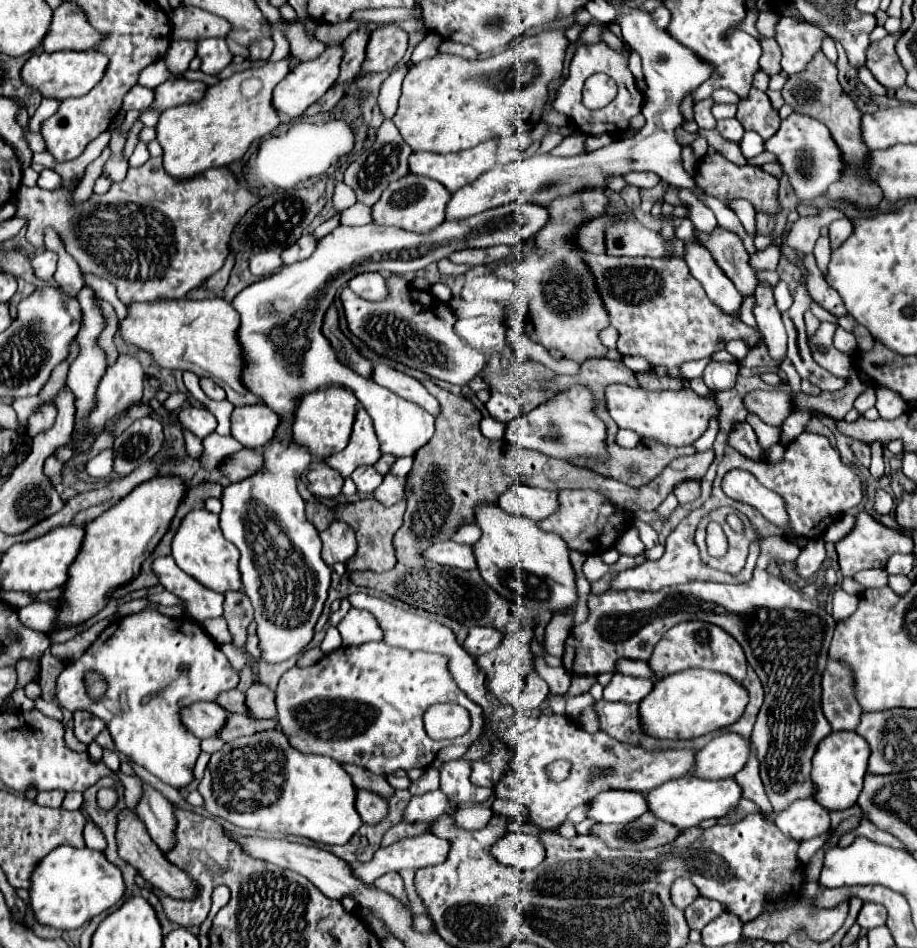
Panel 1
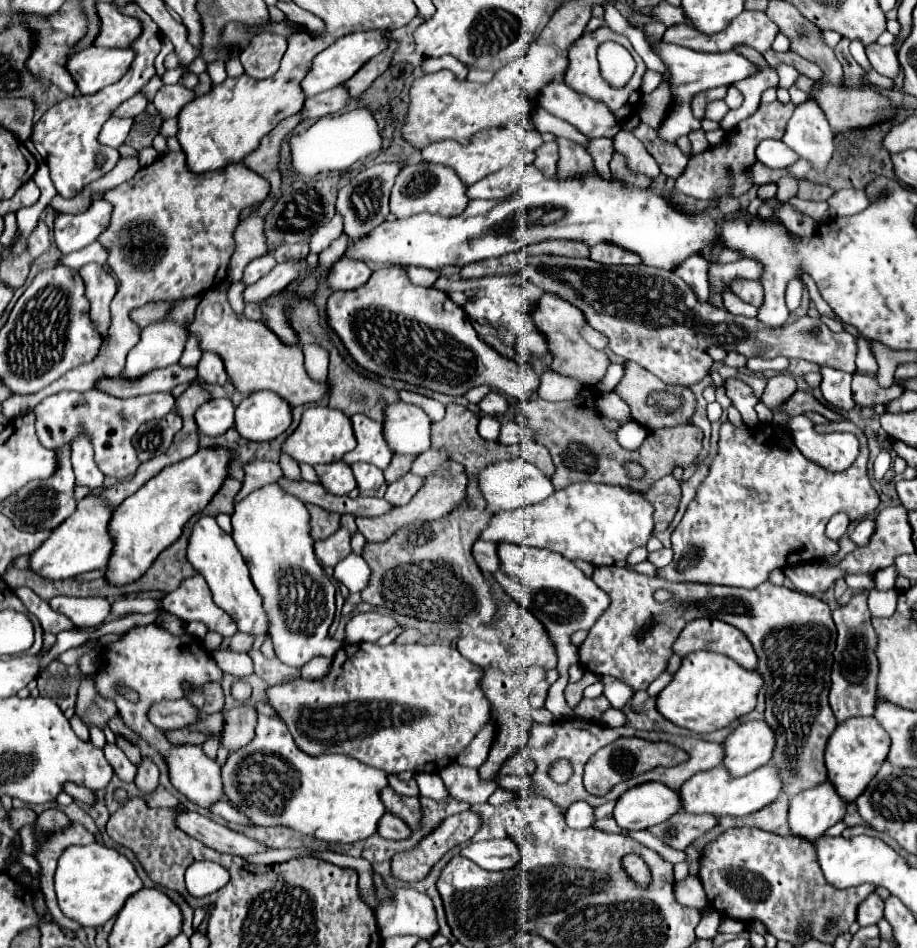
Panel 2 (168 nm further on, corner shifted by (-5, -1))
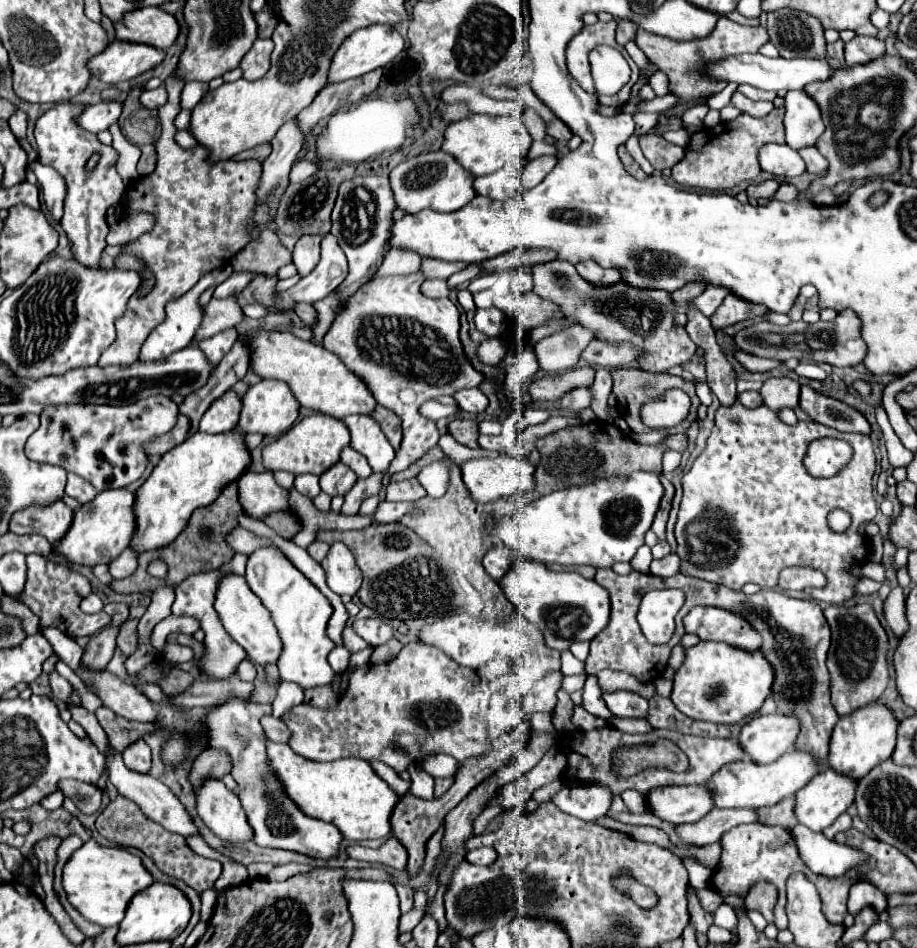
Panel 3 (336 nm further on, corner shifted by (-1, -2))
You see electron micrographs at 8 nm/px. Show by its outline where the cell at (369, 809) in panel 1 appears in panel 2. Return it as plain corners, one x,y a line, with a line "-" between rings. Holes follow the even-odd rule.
384,814
378,824
378,834
386,840
406,840
410,838
412,832
400,818
394,818
392,814

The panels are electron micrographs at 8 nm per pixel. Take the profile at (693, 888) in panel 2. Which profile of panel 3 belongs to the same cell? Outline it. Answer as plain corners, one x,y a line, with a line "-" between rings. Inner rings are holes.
696,889
696,895
698,895
698,899
700,899
700,905
706,909
706,911
710,911
710,913
714,913
716,909
718,909
718,905
722,903
722,899
720,899
720,895
718,893
714,893
712,889

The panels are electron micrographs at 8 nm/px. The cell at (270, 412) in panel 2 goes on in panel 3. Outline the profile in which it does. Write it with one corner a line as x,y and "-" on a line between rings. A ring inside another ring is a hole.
260,381
256,385
252,385
246,395
242,397
242,411
240,411
240,421
238,421
238,429
242,433
260,433
266,437
278,437
282,433
286,433
296,417
298,417
298,401
294,399
294,395
290,393
290,389
286,387
286,383
282,381

